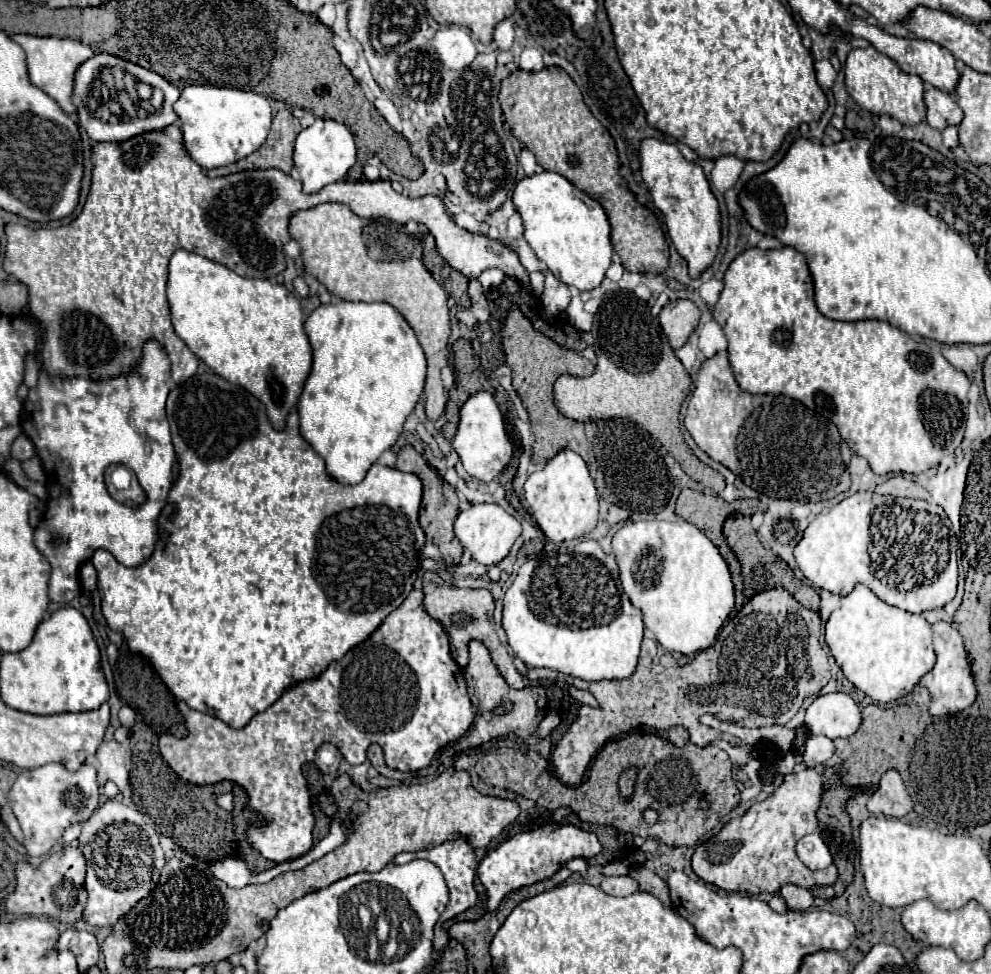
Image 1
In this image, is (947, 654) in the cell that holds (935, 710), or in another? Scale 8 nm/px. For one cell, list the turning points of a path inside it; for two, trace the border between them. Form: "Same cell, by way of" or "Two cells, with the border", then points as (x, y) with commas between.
Same cell, by way of (955, 669)

